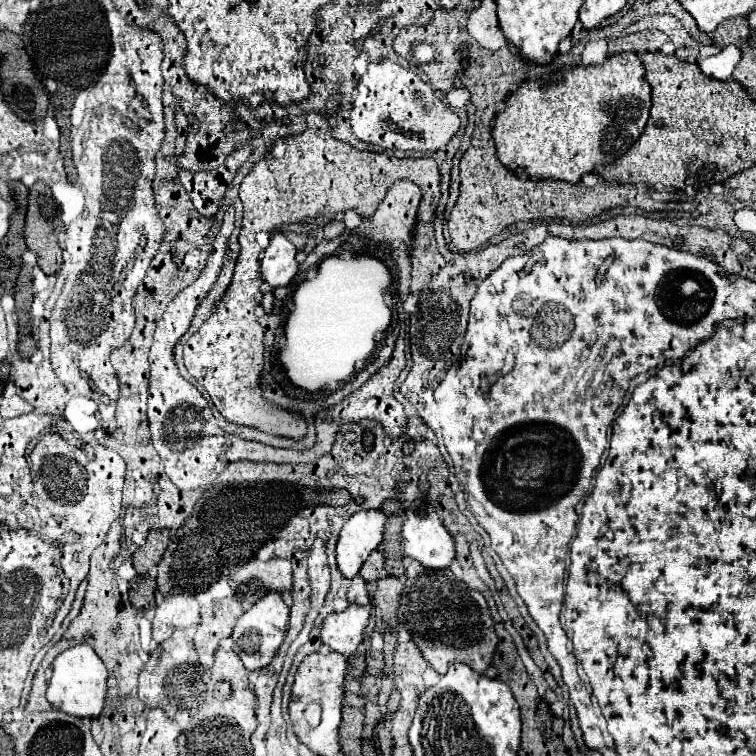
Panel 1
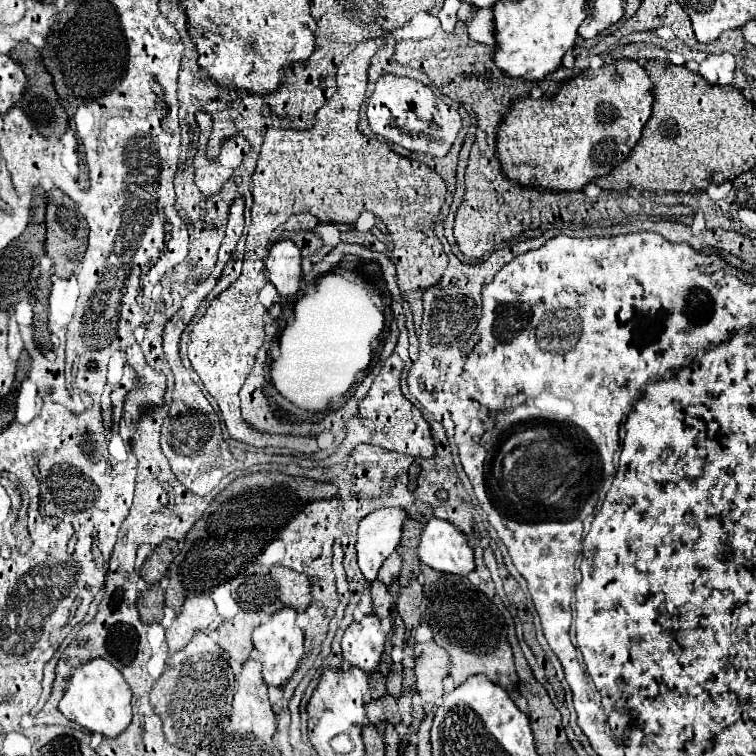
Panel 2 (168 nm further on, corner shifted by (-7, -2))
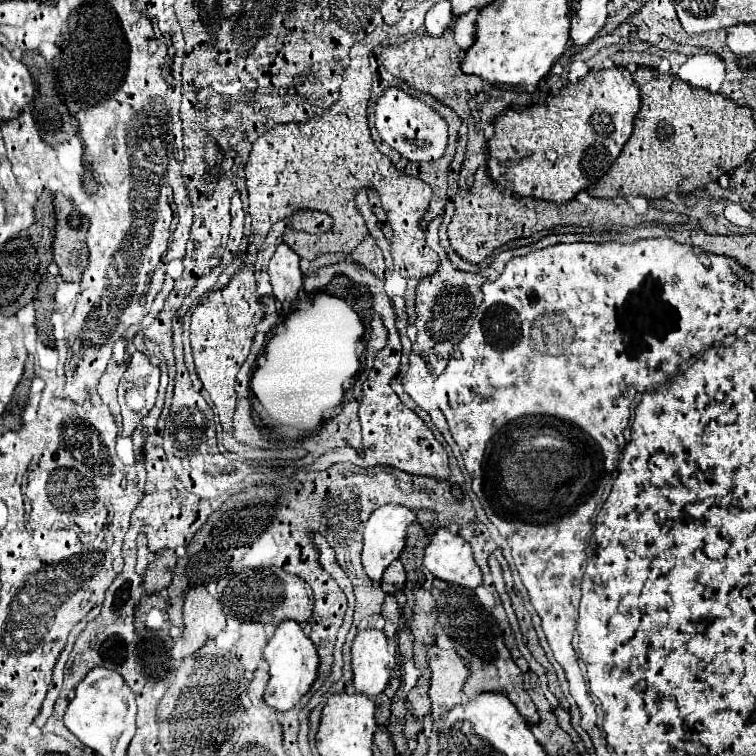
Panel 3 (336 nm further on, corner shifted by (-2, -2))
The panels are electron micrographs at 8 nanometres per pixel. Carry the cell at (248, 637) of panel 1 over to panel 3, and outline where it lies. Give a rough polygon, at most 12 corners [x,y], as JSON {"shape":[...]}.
{"shape":[[286,620],[264,648],[264,700],[294,708],[318,678],[318,652]]}

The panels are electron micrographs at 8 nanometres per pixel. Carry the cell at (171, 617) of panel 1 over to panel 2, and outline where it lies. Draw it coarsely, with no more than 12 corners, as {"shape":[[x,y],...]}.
{"shape":[[207,594],[191,596],[165,630],[169,652],[221,624]]}

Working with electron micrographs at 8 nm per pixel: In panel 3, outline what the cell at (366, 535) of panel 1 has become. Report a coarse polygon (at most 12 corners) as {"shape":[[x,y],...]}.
{"shape":[[402,504],[372,512],[362,566],[380,580],[406,546],[416,514]]}

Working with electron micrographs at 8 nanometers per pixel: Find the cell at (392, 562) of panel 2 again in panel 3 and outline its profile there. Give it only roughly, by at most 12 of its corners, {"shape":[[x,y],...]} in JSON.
{"shape":[[400,560],[386,568],[382,590],[386,594],[402,590],[406,584]]}

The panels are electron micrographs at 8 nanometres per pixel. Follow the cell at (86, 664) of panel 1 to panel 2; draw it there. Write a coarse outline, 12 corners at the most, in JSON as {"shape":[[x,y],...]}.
{"shape":[[105,658],[73,668],[65,718],[117,738],[131,722],[131,690]]}

